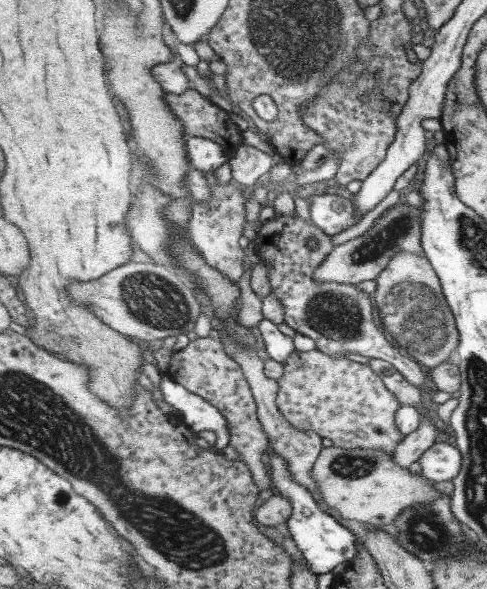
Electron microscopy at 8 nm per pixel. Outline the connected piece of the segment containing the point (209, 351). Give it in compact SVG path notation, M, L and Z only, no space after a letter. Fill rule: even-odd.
M213 333L202 338L192 336L190 342L182 350L174 352L167 375L184 385L190 392L204 397L207 403L215 405L228 419L230 430L234 435L230 446L250 467L255 483L265 496L272 482L272 473L265 461L265 453L268 453L270 448L270 440L264 431L262 420L259 419L258 404L252 387L241 364L226 352L222 338Z

